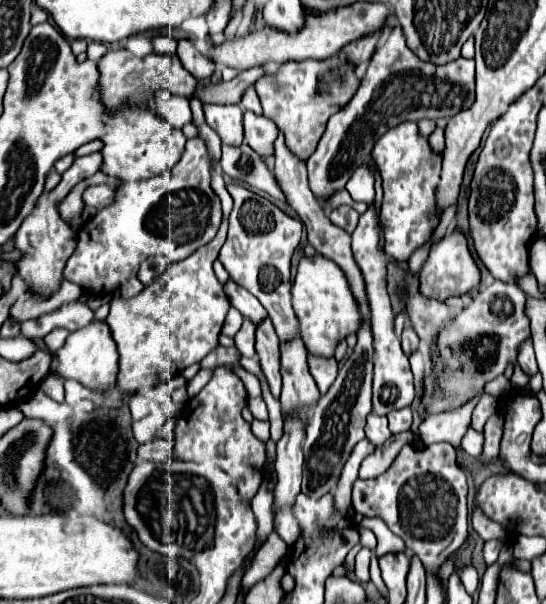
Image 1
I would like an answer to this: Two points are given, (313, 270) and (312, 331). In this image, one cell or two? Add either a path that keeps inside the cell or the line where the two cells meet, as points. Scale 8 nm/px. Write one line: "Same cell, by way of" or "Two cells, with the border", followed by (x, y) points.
Same cell, by way of (318, 328)

